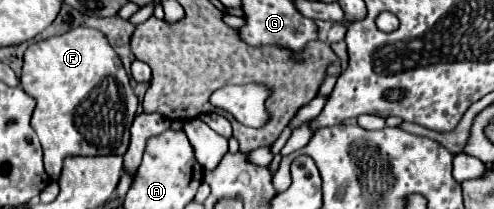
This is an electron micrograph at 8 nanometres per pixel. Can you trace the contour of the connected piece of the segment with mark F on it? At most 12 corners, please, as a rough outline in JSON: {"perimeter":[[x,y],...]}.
{"perimeter":[[99,30],[25,50],[45,172],[127,146],[129,76]]}

